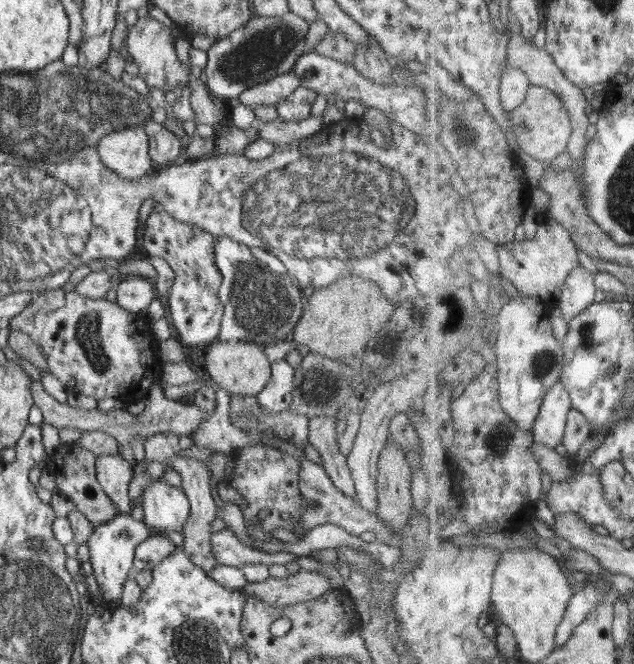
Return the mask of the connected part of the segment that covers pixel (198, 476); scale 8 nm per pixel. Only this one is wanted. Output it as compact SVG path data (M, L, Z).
M181 456L171 462L178 474L180 474L181 489L185 492L190 503L190 516L183 528L183 552L196 566L205 570L208 574L217 565L217 560L214 558L214 553L211 547L211 522L216 518L217 504L212 499L210 493L210 470L204 461L196 460L187 456Z

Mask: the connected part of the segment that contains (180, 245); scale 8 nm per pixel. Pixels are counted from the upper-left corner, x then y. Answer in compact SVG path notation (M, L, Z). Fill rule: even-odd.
M162 207L152 208L140 234L148 258L160 257L172 267L174 283L168 293L168 315L174 335L185 347L211 345L218 341L224 305L218 297L222 274L215 263L217 236L205 229L185 225L171 218Z

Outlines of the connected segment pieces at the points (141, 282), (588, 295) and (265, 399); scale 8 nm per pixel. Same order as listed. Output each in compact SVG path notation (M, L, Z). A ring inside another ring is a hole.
M127 276L122 280L116 294L116 303L135 313L143 313L157 297L153 280L137 276Z
M584 266L573 272L560 300L560 308L568 324L596 303L600 290L596 273L592 273Z
M285 359L271 364L270 380L256 395L264 414L273 418L275 413L288 410L293 397L294 373L295 370Z

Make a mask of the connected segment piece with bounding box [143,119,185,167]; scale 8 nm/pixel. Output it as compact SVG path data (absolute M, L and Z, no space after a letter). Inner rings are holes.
M152 119L145 121L143 128L150 141L149 154L155 167L167 166L178 161L178 154L185 141L179 140L174 133L168 131L163 123Z

